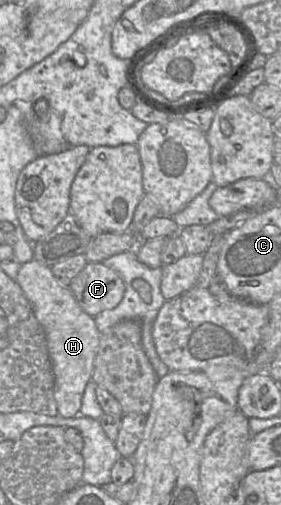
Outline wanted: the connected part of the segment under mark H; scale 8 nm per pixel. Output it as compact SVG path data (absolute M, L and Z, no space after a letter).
M36 260L21 264L16 281L31 303L34 314L46 334L58 414L65 418L80 415L82 396L87 383L91 380L100 343L101 334L94 317L80 307L68 286L56 281L49 266Z

